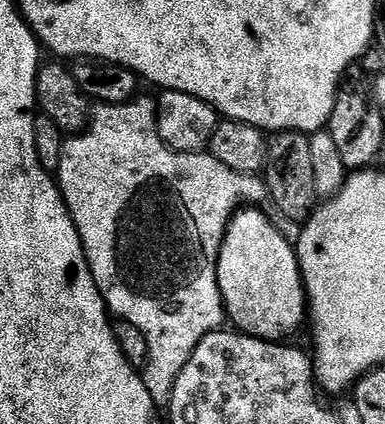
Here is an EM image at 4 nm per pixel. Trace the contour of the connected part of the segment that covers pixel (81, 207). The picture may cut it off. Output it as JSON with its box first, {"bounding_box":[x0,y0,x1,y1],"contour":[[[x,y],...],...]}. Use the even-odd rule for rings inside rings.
{"bounding_box":[55,94,267,406],"contour":[[[141,94],[136,100],[129,100],[125,104],[97,104],[92,109],[89,123],[84,129],[66,139],[63,146],[63,158],[59,162],[59,170],[55,173],[55,179],[57,187],[61,189],[61,196],[65,199],[67,210],[75,222],[75,230],[79,230],[79,238],[89,263],[89,269],[95,278],[95,286],[99,286],[103,294],[106,309],[116,319],[131,322],[131,326],[139,326],[139,330],[143,330],[149,351],[149,363],[143,369],[143,379],[151,398],[159,406],[168,405],[169,395],[175,386],[175,378],[179,378],[179,370],[187,366],[195,346],[199,346],[204,336],[218,331],[226,323],[225,303],[217,281],[219,250],[234,212],[242,206],[261,206],[266,203],[267,189],[262,177],[239,174],[231,170],[231,166],[223,166],[223,162],[219,162],[214,156],[205,152],[176,152],[168,148],[157,129],[157,100],[153,98],[148,100],[145,94]]]}

